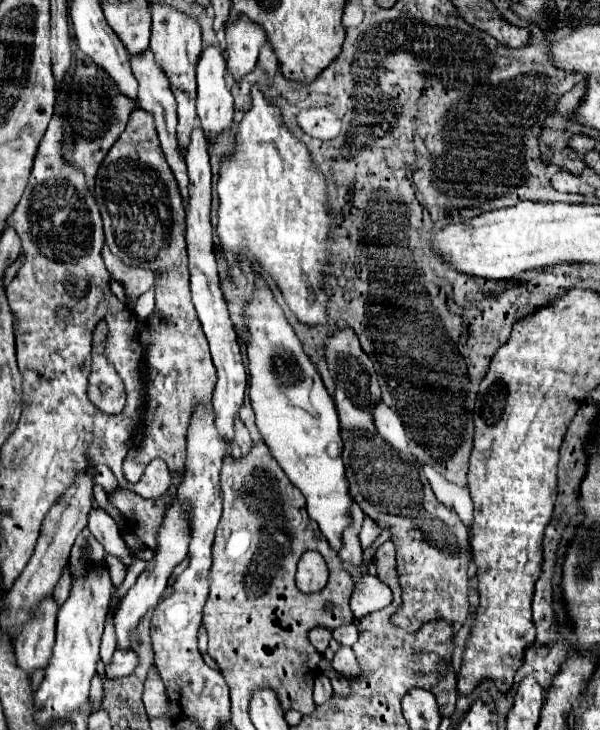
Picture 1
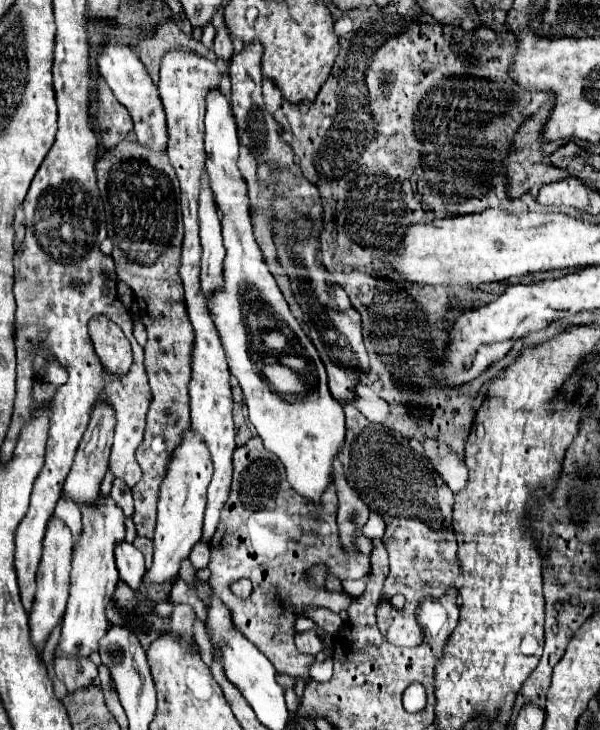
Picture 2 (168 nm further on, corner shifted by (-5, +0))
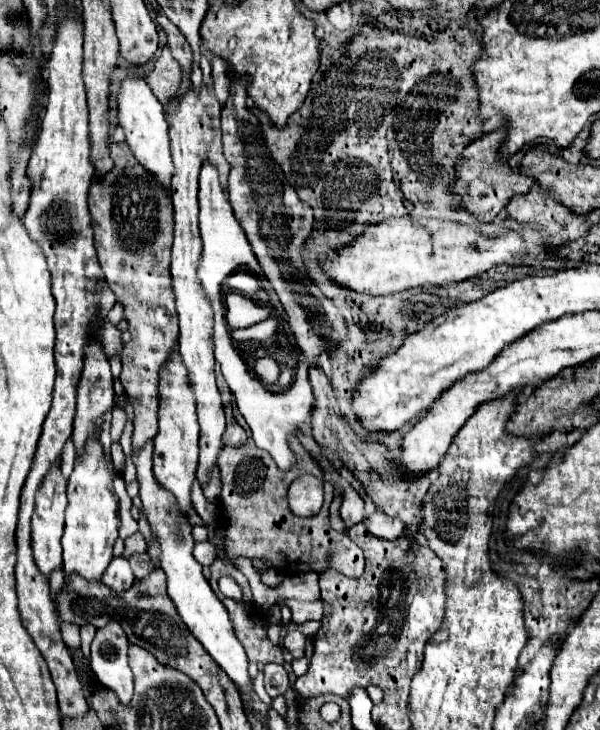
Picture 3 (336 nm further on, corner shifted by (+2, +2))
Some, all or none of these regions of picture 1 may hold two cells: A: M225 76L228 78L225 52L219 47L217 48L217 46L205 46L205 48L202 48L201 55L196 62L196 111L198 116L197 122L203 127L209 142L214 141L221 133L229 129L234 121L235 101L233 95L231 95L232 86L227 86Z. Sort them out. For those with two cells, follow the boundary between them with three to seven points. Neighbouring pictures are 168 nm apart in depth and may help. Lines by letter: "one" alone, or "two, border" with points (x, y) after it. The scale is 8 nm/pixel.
A: one

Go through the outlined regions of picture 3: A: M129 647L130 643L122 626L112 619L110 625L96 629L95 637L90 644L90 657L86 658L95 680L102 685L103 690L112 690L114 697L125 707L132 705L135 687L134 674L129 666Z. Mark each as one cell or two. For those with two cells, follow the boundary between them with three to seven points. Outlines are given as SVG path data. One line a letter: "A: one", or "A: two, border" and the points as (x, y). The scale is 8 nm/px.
A: one

